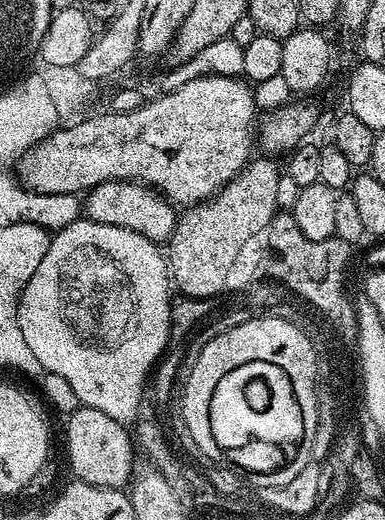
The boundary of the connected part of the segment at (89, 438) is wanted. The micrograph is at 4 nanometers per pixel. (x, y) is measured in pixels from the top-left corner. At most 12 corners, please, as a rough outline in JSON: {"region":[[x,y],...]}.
{"region":[[82,406],[67,420],[74,479],[126,489],[136,471],[128,429]]}

